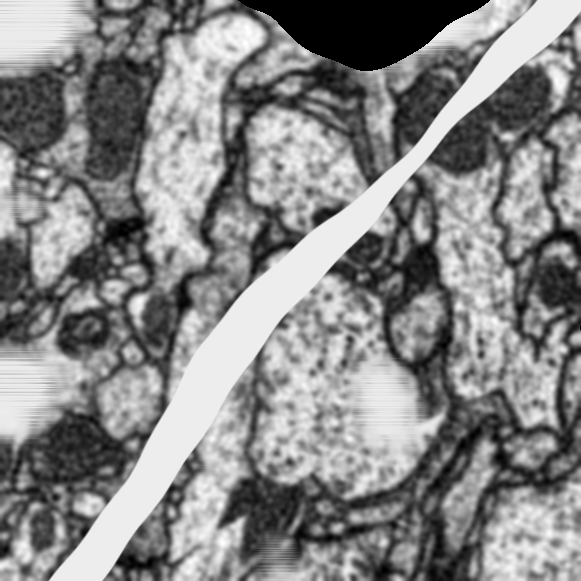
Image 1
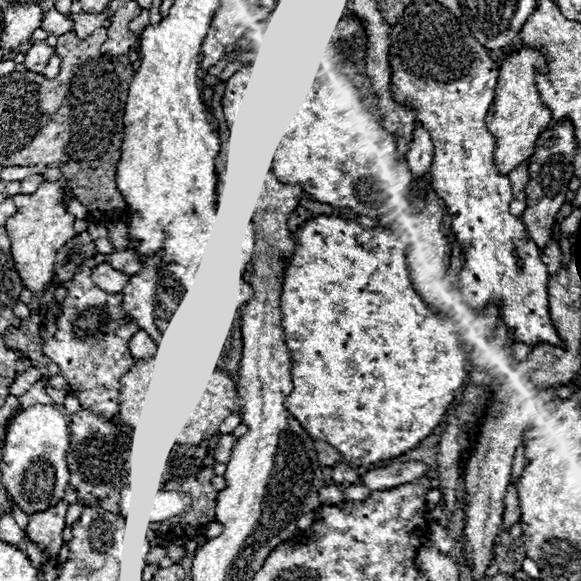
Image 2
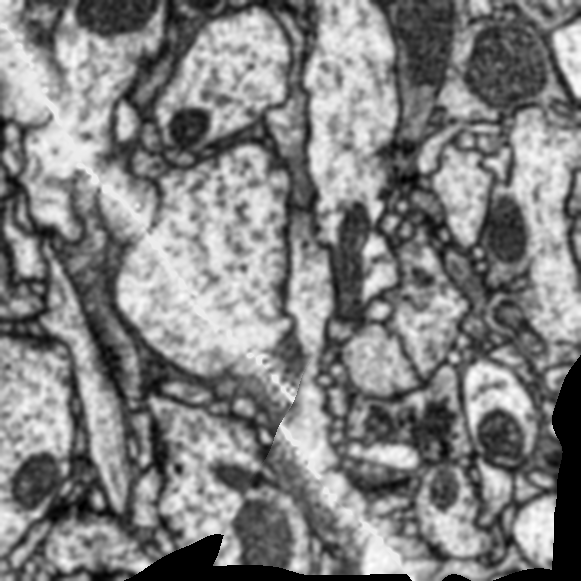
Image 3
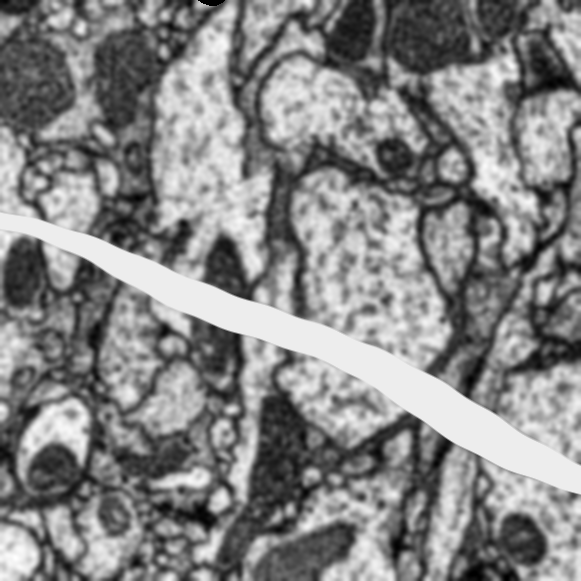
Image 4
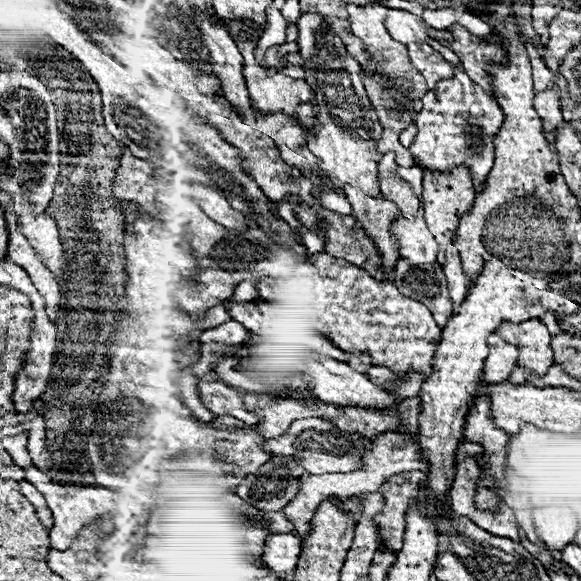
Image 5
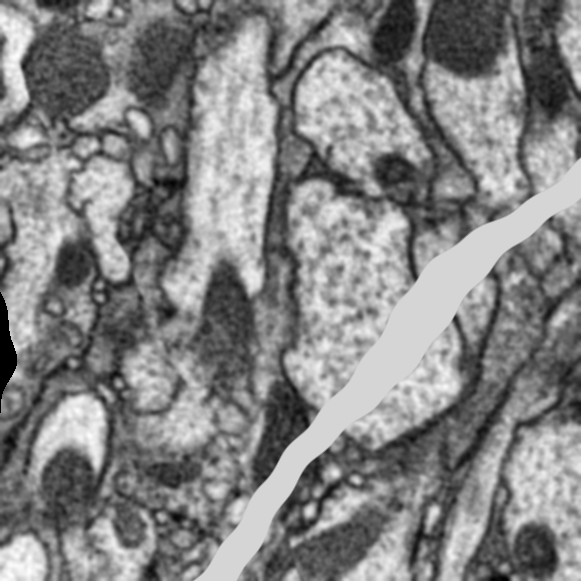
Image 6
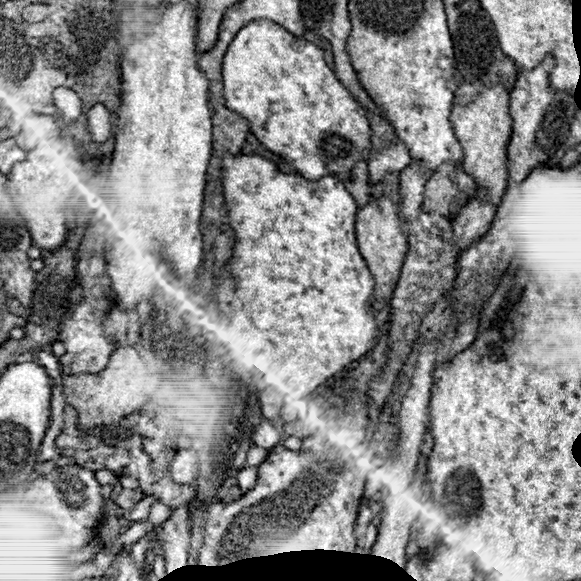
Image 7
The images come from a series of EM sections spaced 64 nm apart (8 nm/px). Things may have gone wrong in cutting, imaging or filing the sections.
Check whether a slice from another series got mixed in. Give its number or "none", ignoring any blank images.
5

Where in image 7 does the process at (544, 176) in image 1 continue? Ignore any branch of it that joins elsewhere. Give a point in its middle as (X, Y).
(484, 129)

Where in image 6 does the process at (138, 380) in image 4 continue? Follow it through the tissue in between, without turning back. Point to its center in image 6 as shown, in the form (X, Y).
(152, 380)

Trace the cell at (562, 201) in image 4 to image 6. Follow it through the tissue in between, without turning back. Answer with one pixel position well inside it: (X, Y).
(568, 272)

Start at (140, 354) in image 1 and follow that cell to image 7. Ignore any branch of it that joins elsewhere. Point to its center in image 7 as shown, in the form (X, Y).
(123, 326)

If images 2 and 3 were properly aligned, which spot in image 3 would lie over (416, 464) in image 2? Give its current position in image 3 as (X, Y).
(163, 382)

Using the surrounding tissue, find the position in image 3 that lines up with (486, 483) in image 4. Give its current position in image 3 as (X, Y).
(70, 413)

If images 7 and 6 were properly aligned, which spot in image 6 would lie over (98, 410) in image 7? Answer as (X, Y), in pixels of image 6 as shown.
(159, 449)

